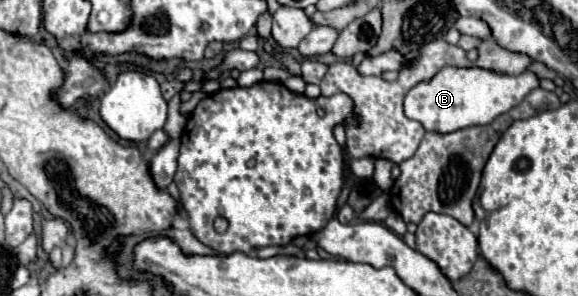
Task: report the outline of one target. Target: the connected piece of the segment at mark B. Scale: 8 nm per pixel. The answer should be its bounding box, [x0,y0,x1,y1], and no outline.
[405,67,539,133]

